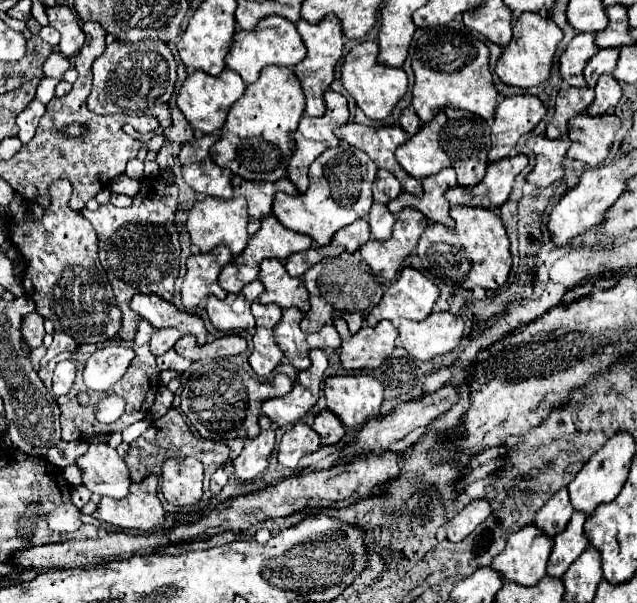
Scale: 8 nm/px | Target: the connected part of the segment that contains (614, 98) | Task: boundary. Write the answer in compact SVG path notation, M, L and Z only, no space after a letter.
M605 74L599 78L599 82L595 86L595 94L597 94L595 102L587 108L587 112L591 116L601 116L609 108L617 106L617 102L621 100L621 84L611 74Z

